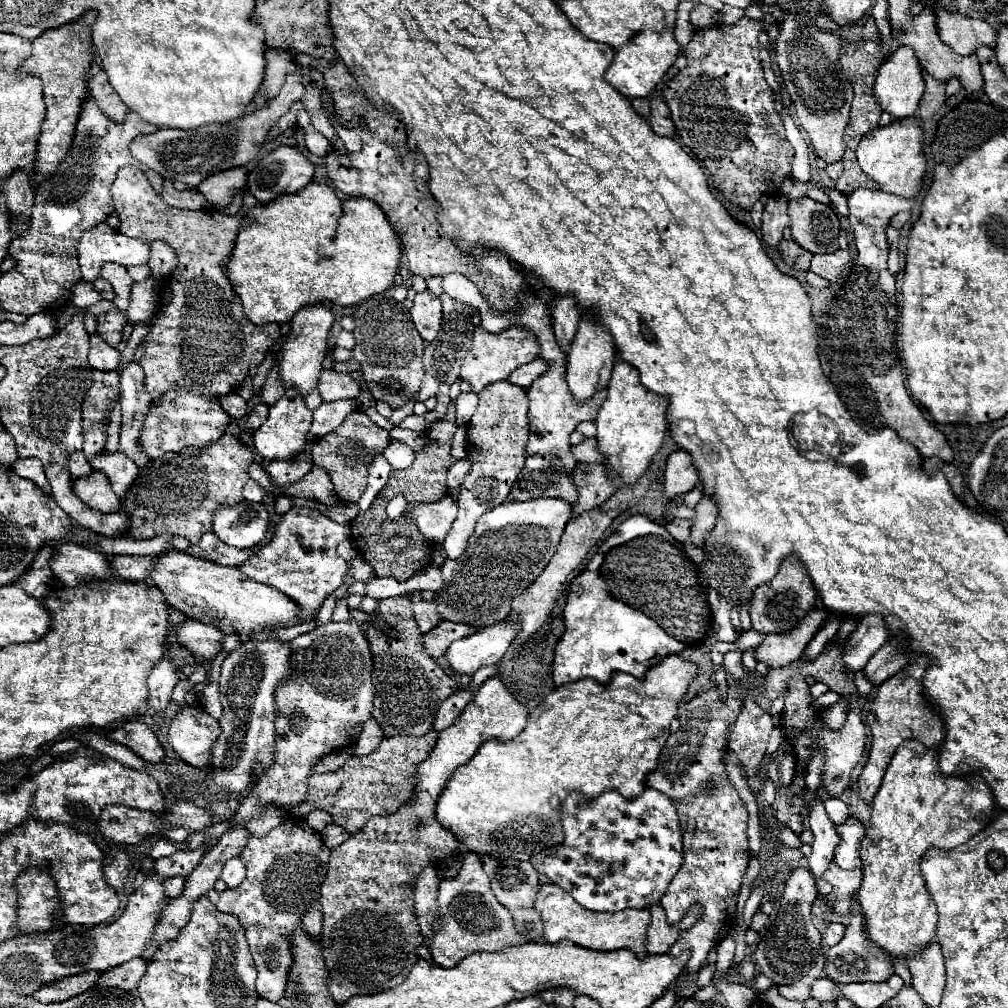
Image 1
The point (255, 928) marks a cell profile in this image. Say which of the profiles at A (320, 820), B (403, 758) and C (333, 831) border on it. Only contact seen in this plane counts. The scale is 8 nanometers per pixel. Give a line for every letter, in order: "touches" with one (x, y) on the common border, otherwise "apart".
A: touches (311, 827)
B: touches (296, 815)
C: touches (323, 842)

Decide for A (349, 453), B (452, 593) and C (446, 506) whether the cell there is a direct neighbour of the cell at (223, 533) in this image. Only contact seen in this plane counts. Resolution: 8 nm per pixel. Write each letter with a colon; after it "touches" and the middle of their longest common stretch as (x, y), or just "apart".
A: apart
B: apart
C: apart

